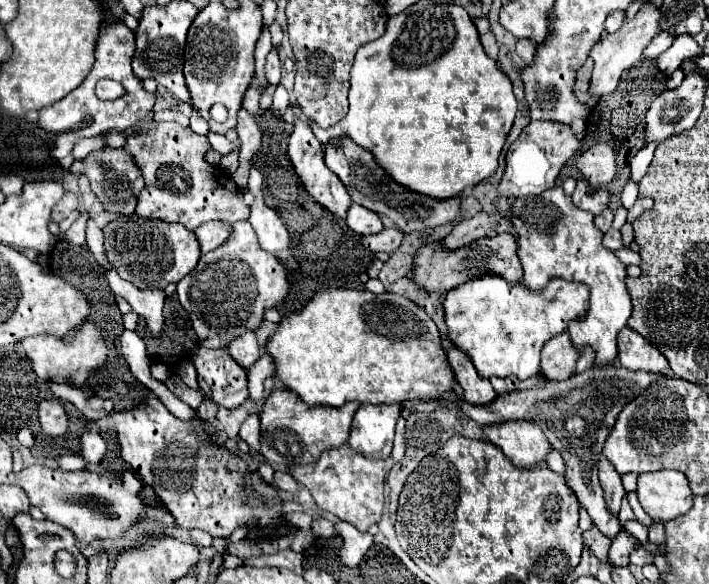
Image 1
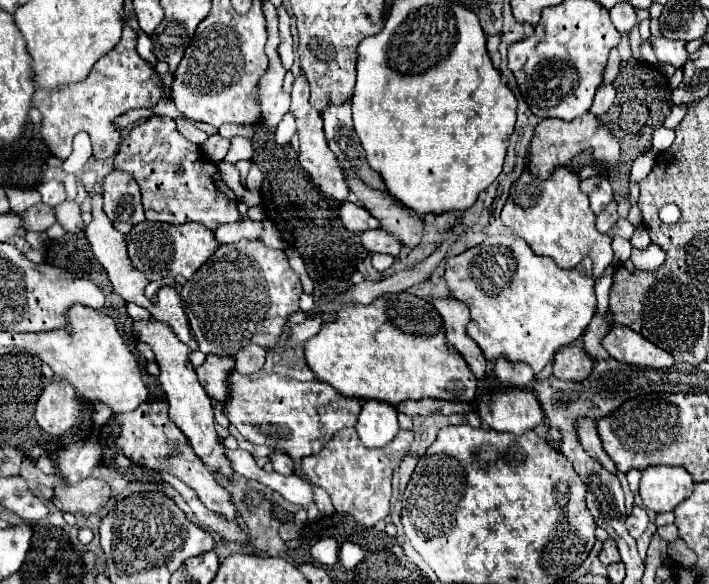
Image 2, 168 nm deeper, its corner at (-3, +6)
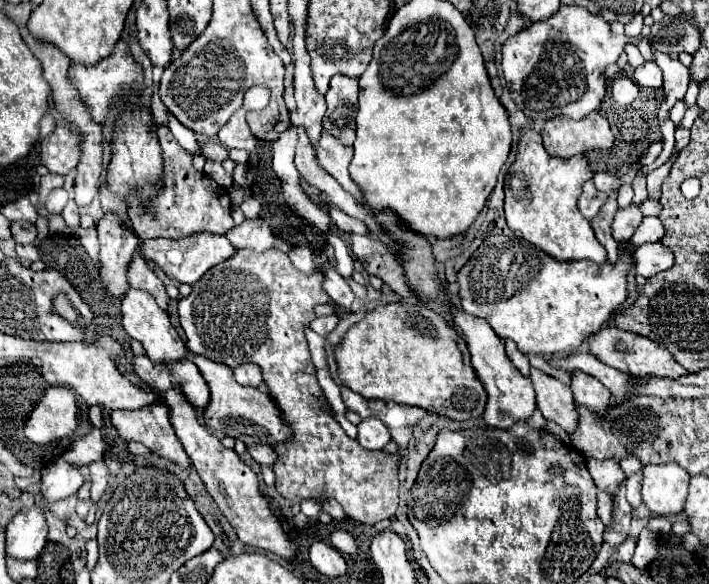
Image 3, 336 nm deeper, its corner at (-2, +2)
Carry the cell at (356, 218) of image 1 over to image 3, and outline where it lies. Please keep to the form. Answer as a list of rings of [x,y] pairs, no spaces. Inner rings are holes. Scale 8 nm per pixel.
[[[329,209],[329,215],[333,219],[333,223],[345,231],[345,233],[357,233],[357,235],[367,235],[367,229],[363,229],[363,225],[359,225],[359,221],[355,221],[353,217],[347,217],[341,213],[341,209]]]

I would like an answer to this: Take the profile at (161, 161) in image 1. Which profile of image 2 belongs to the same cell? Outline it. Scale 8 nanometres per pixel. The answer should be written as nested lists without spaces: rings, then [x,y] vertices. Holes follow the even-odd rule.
[[[152,115],[148,121],[132,127],[120,143],[114,165],[136,177],[142,189],[144,213],[150,221],[174,225],[194,221],[208,229],[216,229],[222,223],[240,219],[238,197],[222,181],[218,165],[208,161],[202,155],[200,145],[188,141],[170,117]]]

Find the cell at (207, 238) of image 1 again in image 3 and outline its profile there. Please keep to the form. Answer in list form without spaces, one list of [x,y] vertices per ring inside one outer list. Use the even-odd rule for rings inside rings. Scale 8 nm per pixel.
[[[245,219],[241,225],[233,227],[225,235],[235,249],[253,249],[253,251],[267,251],[273,247],[273,231],[261,219]]]

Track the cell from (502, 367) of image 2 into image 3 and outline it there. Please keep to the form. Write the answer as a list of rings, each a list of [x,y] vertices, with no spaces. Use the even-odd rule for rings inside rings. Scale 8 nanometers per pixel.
[[[507,339],[507,341],[505,341],[505,351],[507,351],[507,357],[515,363],[515,367],[517,367],[517,369],[527,377],[527,375],[529,375],[529,369],[531,369],[527,355],[525,355],[525,353],[521,353],[521,351],[517,349],[517,345],[515,345],[511,339]]]

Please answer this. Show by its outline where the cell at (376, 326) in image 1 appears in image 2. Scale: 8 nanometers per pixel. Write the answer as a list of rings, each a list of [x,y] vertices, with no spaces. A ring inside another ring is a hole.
[[[386,293],[370,305],[348,303],[338,309],[334,321],[328,321],[320,331],[304,345],[306,365],[314,375],[332,385],[342,397],[378,399],[398,405],[408,399],[440,397],[448,401],[474,401],[478,381],[472,377],[466,361],[446,341],[442,329],[442,317],[430,301],[424,301],[412,293]]]

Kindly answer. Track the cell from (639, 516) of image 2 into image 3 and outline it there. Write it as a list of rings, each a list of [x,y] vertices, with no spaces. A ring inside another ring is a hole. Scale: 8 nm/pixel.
[[[637,471],[635,475],[627,477],[625,487],[627,487],[627,501],[637,507],[641,505],[641,481],[643,481],[643,471]]]

